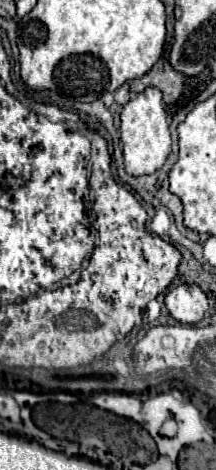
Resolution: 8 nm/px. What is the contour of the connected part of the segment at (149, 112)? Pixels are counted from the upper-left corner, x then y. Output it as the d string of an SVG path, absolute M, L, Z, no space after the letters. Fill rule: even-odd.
M149 86L141 94L133 96L121 110L119 132L123 142L123 158L125 158L127 174L145 176L159 170L171 152L171 134L169 134L163 94L157 88Z

